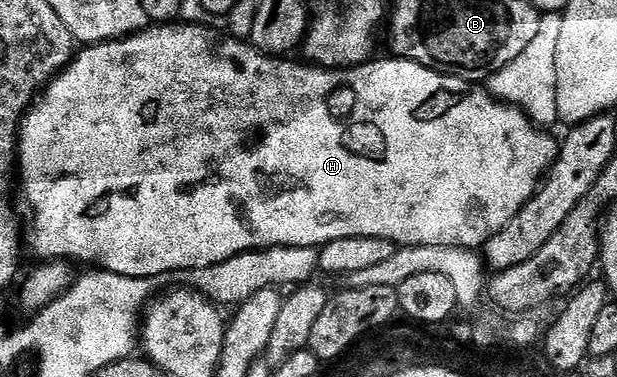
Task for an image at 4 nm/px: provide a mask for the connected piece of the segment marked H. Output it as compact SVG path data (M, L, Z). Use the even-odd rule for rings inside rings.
M185 21L179 22L177 25L150 25L144 31L127 35L125 39L113 39L107 43L83 46L67 63L66 68L50 82L34 106L26 112L18 133L16 167L20 175L22 171L22 195L26 198L27 205L34 210L34 220L30 223L30 231L28 227L28 247L29 250L30 247L34 250L38 261L75 261L74 259L79 259L82 263L90 263L86 265L91 268L111 271L120 277L157 280L158 275L166 275L169 271L185 273L199 271L208 265L220 265L232 257L243 255L246 251L264 251L268 247L316 247L321 249L332 241L351 239L352 237L387 239L389 243L404 247L448 245L449 247L482 249L485 248L486 242L496 233L500 233L500 229L504 229L504 225L508 225L508 221L512 221L512 217L516 217L516 213L520 213L522 206L536 194L558 157L560 143L557 138L554 140L550 136L549 130L535 126L533 120L521 108L499 102L487 91L485 86L468 83L464 79L457 79L451 75L441 75L439 71L434 71L431 67L425 67L411 59L397 57L375 58L373 61L359 63L357 67L341 69L307 65L305 62L302 62L303 64L289 63L291 61L289 58L264 55L262 52L254 50L249 42L227 37L225 34L223 34L224 36L217 35L216 32L209 31L208 28L209 26L206 25L195 25Z

